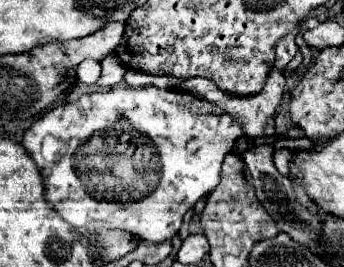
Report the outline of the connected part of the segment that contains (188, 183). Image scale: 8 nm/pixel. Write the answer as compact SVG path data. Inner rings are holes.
M111 88L109 92L83 94L73 104L51 108L25 130L23 148L43 176L45 200L65 222L71 226L97 222L125 230L137 240L163 242L179 232L185 212L219 184L221 162L243 134L231 114L203 112L223 110L177 88Z

